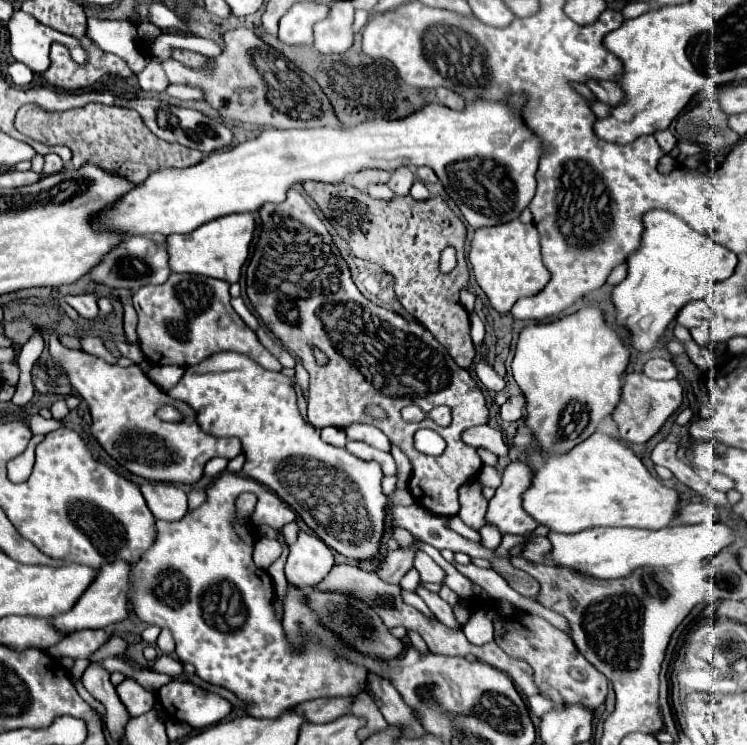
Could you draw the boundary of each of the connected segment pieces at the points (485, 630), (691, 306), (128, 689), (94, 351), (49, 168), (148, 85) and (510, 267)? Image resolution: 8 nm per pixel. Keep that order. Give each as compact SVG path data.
M481 608L477 614L471 616L471 620L463 626L463 632L467 636L467 640L471 644L477 644L477 646L483 646L487 642L491 642L495 636L493 636L493 616L495 616L495 610L487 610L487 608Z
M695 300L695 302L689 302L683 310L679 310L679 314L675 316L675 322L685 328L695 328L705 318L709 318L709 306L703 300Z
M129 678L123 680L121 686L117 686L117 696L127 708L131 718L149 712L155 704L155 694L147 692L143 686L139 686L135 680L129 680Z
M95 336L81 338L81 350L95 356L101 356L105 362L110 364L116 364L117 362L117 358L110 352L107 352L107 348L103 346L103 340L101 338L95 338Z
M47 154L47 156L45 156L45 168L43 168L43 174L45 174L45 176L55 174L55 172L59 172L59 170L63 170L63 168L65 168L65 164L63 164L63 160L61 160L57 154Z
M149 62L145 70L137 74L137 78L139 78L139 86L147 92L163 92L169 86L167 76L163 74L163 68L159 62Z
M521 220L475 230L467 258L473 266L477 284L487 294L491 306L501 314L507 314L519 298L533 296L543 290L551 276L541 260L537 228L533 224L523 224Z

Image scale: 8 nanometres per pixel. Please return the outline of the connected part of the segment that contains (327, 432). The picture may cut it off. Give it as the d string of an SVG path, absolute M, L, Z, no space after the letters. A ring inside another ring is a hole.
M323 428L321 438L323 438L323 442L327 442L331 446L345 446L347 444L345 432L339 430L339 428Z

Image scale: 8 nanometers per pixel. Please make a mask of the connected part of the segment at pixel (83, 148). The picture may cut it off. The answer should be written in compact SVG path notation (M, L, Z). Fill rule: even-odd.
M35 104L19 108L15 118L15 128L49 146L65 145L73 150L73 166L79 168L83 162L97 164L107 172L127 176L131 182L139 184L149 174L161 168L189 168L203 160L199 150L191 150L179 144L165 142L157 138L144 124L134 109L105 106L105 104L87 104L83 108L73 108L65 112L47 112ZM51 128L61 128L61 134L49 134Z

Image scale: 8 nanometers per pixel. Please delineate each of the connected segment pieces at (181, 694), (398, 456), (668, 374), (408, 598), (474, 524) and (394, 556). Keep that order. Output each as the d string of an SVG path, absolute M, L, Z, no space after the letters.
M169 682L157 692L159 702L169 718L191 724L193 728L213 726L231 712L231 704L191 682Z
M391 444L391 454L393 454L393 458L395 458L395 462L397 462L397 468L399 468L397 488L405 488L405 486L407 486L407 480L409 480L409 476L411 476L411 462L409 462L409 458L403 454L403 450L399 450L399 446L395 446L395 444Z
M649 358L643 364L643 374L653 380L671 380L677 378L677 368L669 358Z
M403 590L403 600L409 604L409 606L415 606L419 612L423 612L427 618L431 618L431 620L435 620L435 616L431 614L431 610L427 608L427 604L415 594L415 592L407 592L407 590Z
M477 480L463 484L459 488L459 502L461 510L457 516L473 530L481 530L485 526L487 512L487 500L481 496L481 484Z
M413 542L409 548L397 548L389 552L387 558L381 562L381 570L377 572L379 578L383 578L389 584L399 584L401 578L413 568L413 558L417 550L417 542Z

